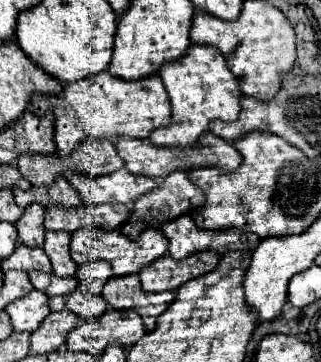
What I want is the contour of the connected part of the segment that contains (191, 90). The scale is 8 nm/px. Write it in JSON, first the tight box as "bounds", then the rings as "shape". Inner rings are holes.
{"bounds":[150,44,242,146],"shape":[[[192,44],[188,54],[178,62],[168,62],[160,68],[160,78],[166,86],[166,92],[172,102],[172,120],[166,128],[154,130],[150,134],[150,142],[154,146],[196,146],[198,138],[208,130],[212,120],[234,122],[240,114],[242,92],[238,90],[238,80],[226,66],[220,50],[212,46],[196,46]]]}

